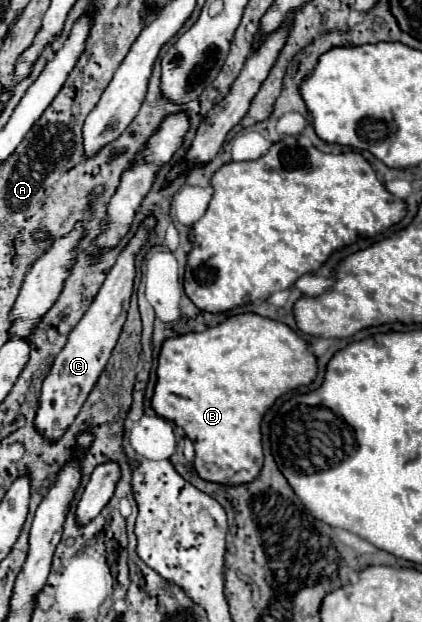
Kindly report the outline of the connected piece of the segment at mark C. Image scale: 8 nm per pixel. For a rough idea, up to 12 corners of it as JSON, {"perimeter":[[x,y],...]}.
{"perimeter":[[139,225],[43,385],[35,429],[57,441],[97,383],[125,323]]}

